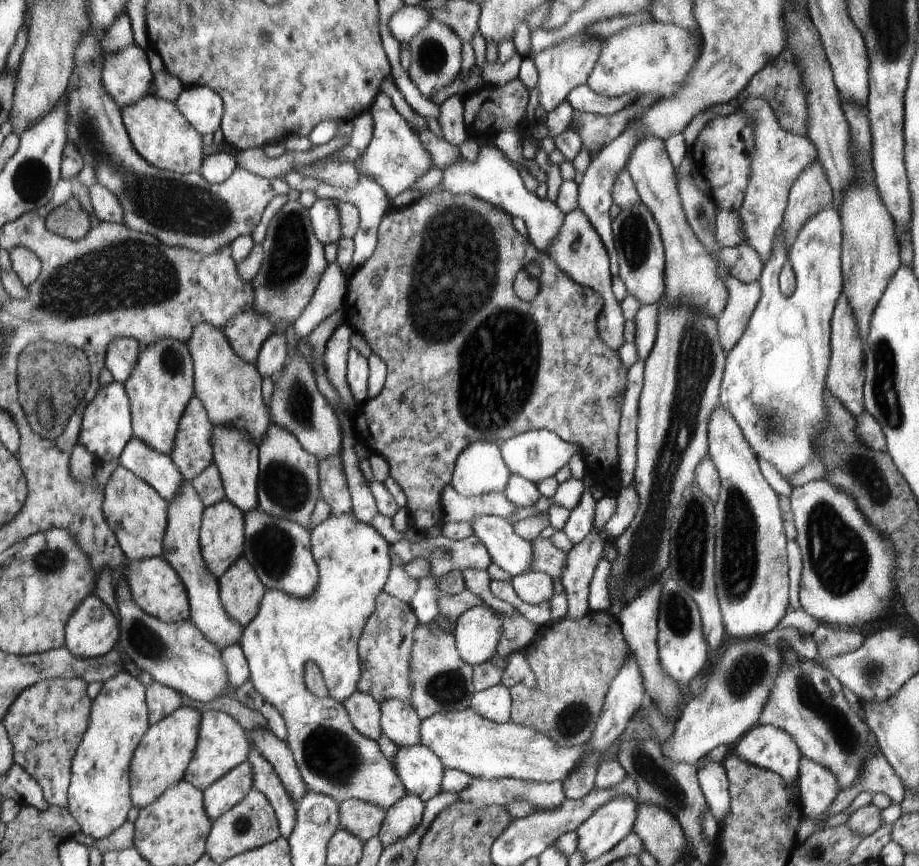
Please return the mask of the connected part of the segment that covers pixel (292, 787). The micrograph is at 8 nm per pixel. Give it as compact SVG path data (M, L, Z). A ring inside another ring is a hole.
M264 728L251 732L250 738L252 738L254 748L274 767L274 772L280 778L282 786L286 788L288 796L292 798L294 806L298 806L298 802L302 800L306 792L307 784L300 774L287 743L281 741L269 729L264 730Z

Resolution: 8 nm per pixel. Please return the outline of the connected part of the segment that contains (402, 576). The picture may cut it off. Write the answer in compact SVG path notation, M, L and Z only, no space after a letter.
M388 544L388 556L390 556L390 574L388 574L388 580L384 584L383 591L390 594L398 600L402 600L406 604L412 602L414 594L416 594L419 588L419 579L410 578L402 568L406 566L390 548Z

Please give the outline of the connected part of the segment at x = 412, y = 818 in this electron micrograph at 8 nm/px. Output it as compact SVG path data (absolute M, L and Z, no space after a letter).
M408 793L402 796L385 812L386 816L378 834L382 846L388 848L409 834L422 822L424 811L425 802L421 798Z

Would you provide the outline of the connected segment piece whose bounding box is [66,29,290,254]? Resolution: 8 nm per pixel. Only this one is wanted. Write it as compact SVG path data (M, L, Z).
M83 30L68 88L66 142L74 144L83 166L92 166L98 184L118 196L124 224L130 230L155 236L166 246L185 247L196 254L214 254L240 236L250 236L274 196L289 194L284 179L267 179L236 167L224 182L209 183L196 172L178 174L154 168L134 148L122 118L120 106L102 86L102 48L91 30Z

